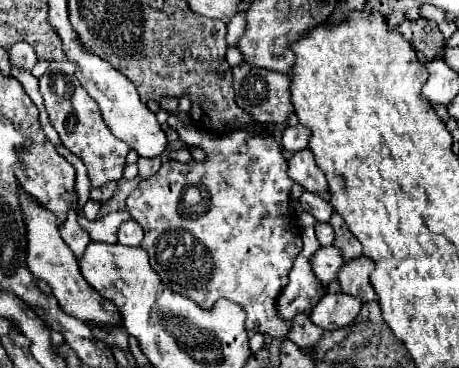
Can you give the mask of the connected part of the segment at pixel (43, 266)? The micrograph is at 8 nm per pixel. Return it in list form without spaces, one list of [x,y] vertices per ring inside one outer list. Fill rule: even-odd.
[[[18,190],[18,200],[20,200],[20,208],[24,214],[24,224],[26,224],[26,264],[28,270],[32,272],[32,276],[36,280],[44,280],[48,282],[48,286],[52,288],[52,294],[56,296],[60,308],[80,320],[90,320],[102,326],[116,326],[120,320],[120,312],[110,306],[110,302],[106,298],[102,298],[82,276],[78,260],[74,258],[72,250],[64,244],[64,240],[58,234],[58,222],[56,216],[50,210],[44,210],[44,206],[40,206],[30,194],[24,194],[24,190]]]

